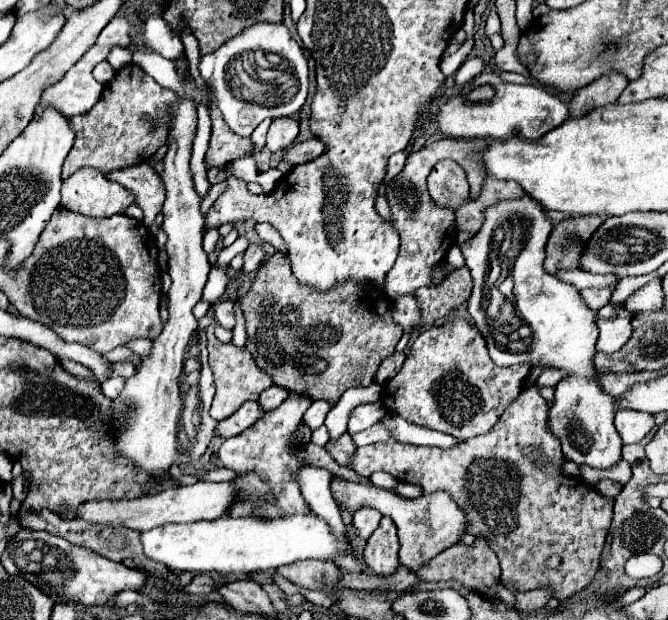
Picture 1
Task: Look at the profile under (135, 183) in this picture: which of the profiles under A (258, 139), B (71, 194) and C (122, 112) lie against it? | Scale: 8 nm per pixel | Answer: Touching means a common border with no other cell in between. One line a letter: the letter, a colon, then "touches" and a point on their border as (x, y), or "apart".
A: apart
B: touches (123, 186)
C: touches (126, 167)

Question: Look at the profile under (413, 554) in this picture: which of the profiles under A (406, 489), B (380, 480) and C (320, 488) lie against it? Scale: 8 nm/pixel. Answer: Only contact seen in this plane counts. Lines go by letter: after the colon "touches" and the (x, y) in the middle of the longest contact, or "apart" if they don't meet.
A: touches (406, 496)
B: touches (381, 488)
C: touches (331, 494)

